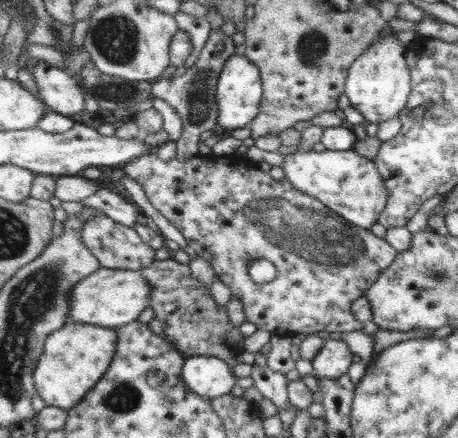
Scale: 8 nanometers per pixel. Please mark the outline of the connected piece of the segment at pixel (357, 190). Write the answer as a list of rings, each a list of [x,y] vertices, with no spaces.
[[[325,149],[321,152],[294,150],[294,153],[283,156],[282,168],[285,179],[293,184],[294,188],[322,201],[322,204],[354,226],[371,231],[388,200],[384,179],[373,160],[360,156],[353,149],[344,151]]]

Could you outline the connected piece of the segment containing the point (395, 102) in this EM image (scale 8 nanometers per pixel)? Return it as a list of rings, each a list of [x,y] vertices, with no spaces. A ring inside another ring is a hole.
[[[391,34],[370,44],[370,48],[366,48],[348,69],[346,96],[354,110],[358,110],[370,124],[380,124],[398,118],[408,103],[411,94],[411,74],[405,53],[406,45]]]

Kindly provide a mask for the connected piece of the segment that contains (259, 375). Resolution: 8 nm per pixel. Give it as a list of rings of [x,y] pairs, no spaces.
[[[254,363],[251,377],[252,380],[254,380],[254,388],[256,388],[264,398],[269,398],[278,410],[294,407],[290,404],[288,394],[286,394],[288,380],[284,376],[284,373],[276,372],[268,368],[268,365],[258,366],[258,364]]]

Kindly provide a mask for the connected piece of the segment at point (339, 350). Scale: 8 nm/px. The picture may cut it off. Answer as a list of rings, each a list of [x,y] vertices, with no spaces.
[[[326,339],[324,346],[312,358],[313,374],[318,377],[335,379],[347,374],[352,362],[353,352],[343,340]]]

